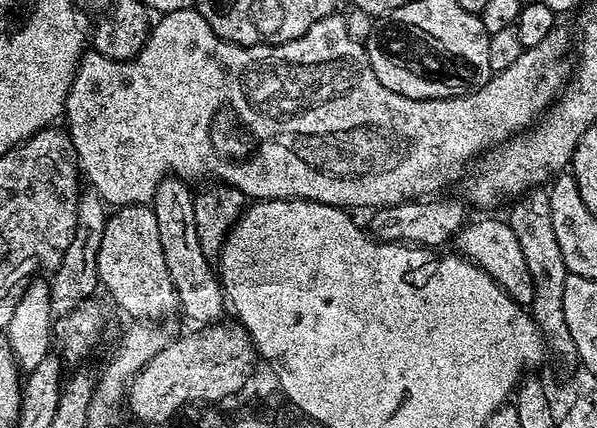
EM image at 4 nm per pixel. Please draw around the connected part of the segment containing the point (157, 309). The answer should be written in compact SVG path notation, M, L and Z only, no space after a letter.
M127 204L116 209L117 212L108 217L103 230L103 238L97 255L97 279L100 287L109 291L109 296L125 312L133 316L165 316L178 307L177 292L171 282L171 274L167 270L167 262L163 254L163 242L159 238L159 222L155 218L152 207L144 204Z

